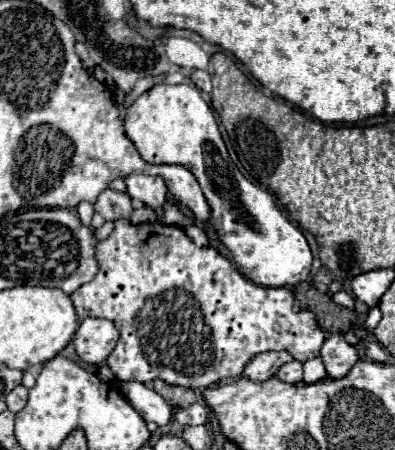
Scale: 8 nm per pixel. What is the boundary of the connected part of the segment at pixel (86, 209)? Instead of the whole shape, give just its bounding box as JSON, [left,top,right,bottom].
[77,202,95,227]

